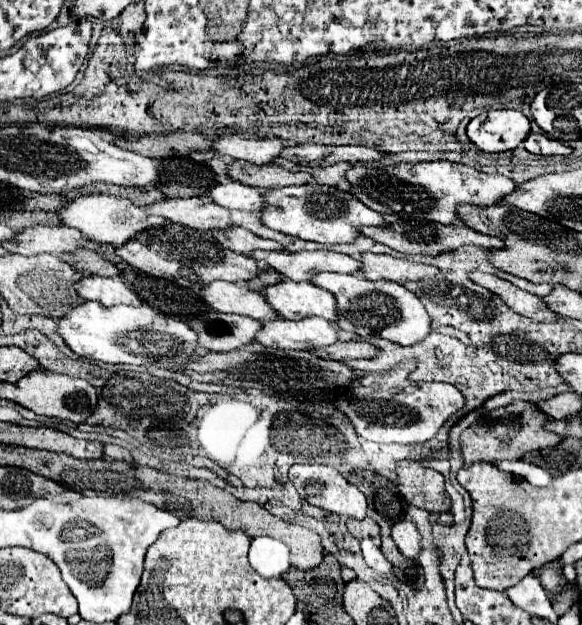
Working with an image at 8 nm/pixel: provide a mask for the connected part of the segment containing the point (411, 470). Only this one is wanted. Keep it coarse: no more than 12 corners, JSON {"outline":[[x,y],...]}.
{"outline":[[413,460],[397,466],[399,492],[411,506],[451,510],[439,472]]}

